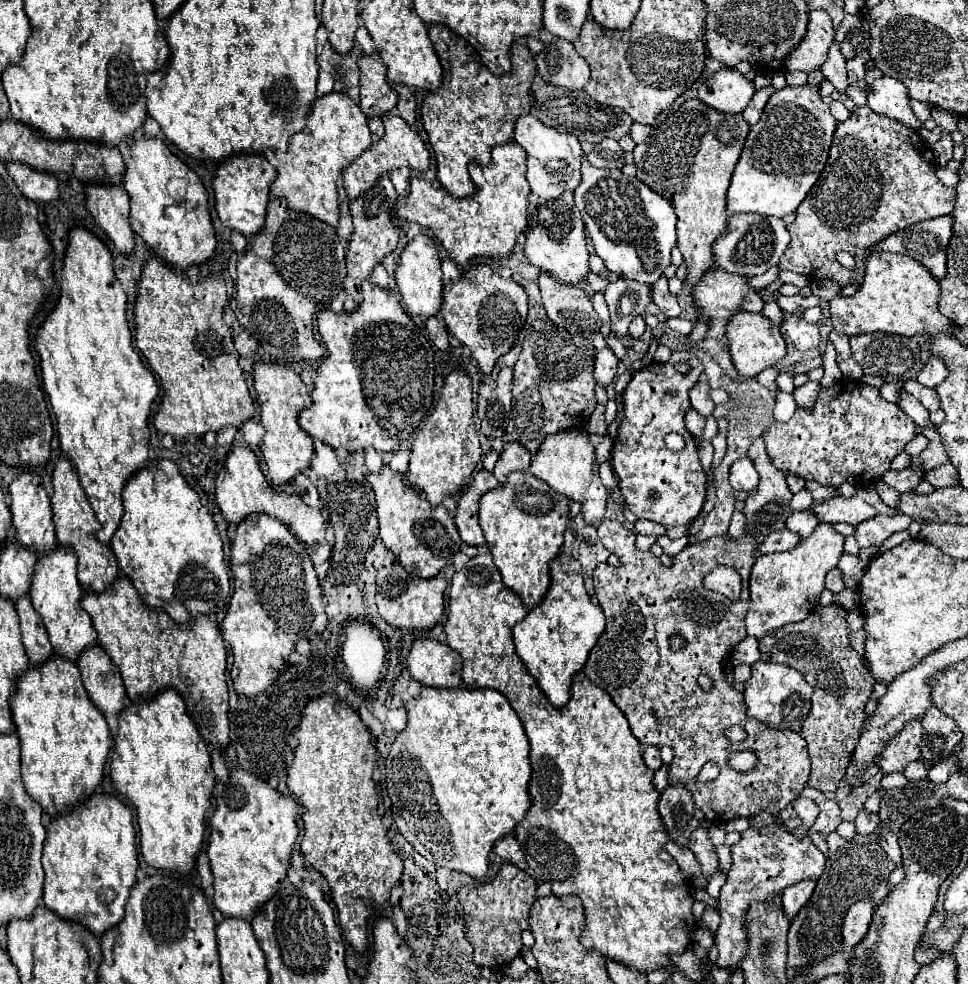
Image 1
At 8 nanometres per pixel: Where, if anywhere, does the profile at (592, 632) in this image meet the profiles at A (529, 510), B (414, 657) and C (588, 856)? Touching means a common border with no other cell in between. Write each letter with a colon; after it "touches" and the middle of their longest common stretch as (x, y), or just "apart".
A: touches (549, 583)
B: apart
C: touches (533, 676)

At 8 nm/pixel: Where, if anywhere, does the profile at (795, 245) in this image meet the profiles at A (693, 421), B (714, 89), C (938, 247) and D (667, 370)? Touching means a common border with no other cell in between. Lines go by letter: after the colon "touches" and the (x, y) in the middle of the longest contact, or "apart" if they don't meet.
A: apart
B: apart
C: touches (905, 228)
D: apart

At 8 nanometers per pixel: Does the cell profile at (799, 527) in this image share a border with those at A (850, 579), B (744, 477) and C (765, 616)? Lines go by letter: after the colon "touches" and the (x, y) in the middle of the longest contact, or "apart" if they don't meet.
A: apart
B: apart
C: touches (811, 533)

